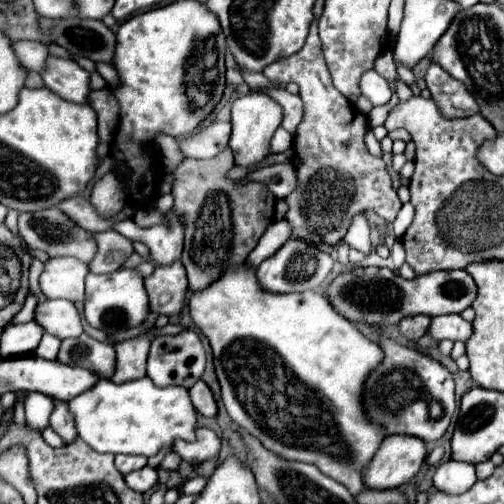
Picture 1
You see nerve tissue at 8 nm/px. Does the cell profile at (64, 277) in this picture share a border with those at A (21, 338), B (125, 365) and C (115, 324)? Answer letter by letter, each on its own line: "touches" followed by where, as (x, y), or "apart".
A: apart
B: apart
C: touches (84, 288)

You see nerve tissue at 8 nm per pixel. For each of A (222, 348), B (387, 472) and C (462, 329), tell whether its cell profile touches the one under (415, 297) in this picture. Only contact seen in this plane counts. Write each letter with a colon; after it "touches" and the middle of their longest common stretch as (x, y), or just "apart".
A: touches (336, 311)
B: apart
C: touches (445, 314)

